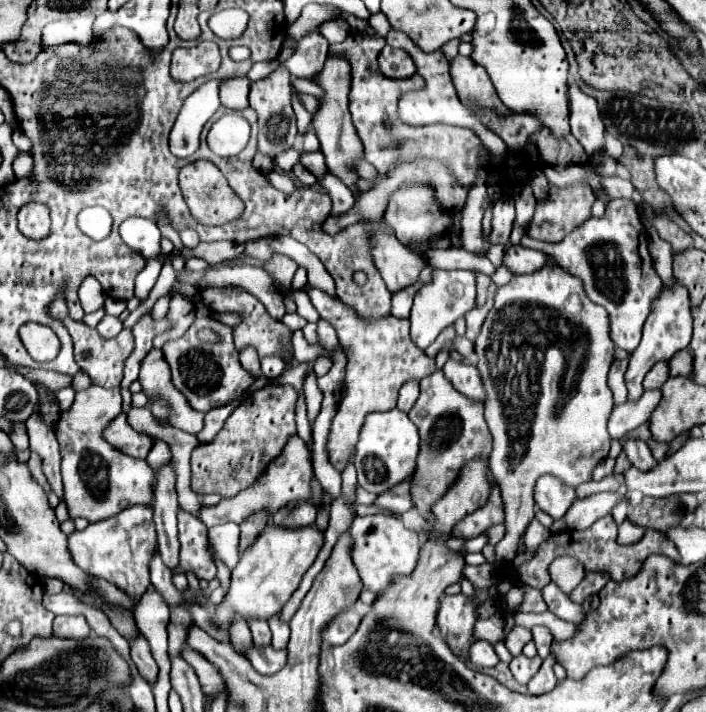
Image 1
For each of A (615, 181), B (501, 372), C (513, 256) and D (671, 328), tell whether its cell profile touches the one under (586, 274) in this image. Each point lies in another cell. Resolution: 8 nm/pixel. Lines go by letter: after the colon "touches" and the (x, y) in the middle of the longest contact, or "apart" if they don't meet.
A: touches (621, 197)
B: touches (588, 298)
C: touches (537, 249)
D: touches (646, 319)

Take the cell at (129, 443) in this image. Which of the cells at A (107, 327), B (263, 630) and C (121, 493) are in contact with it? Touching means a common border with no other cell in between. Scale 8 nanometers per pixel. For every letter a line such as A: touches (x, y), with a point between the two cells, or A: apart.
A: apart
B: apart
C: touches (114, 446)

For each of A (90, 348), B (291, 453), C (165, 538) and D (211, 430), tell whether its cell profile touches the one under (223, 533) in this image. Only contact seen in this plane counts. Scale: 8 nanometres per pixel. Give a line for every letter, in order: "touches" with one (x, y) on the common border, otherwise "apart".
A: apart
B: touches (224, 522)
C: apart
D: apart

